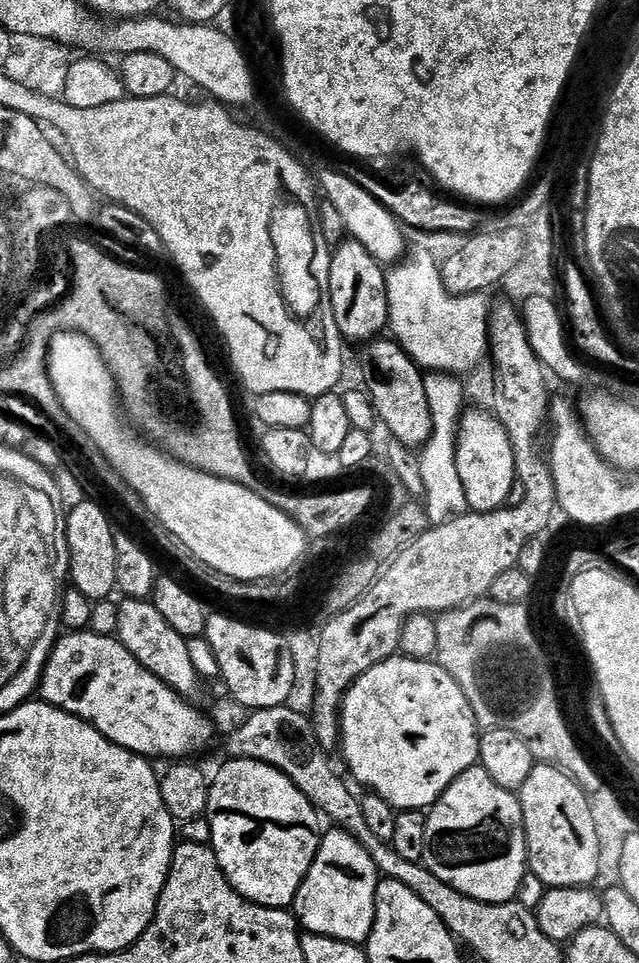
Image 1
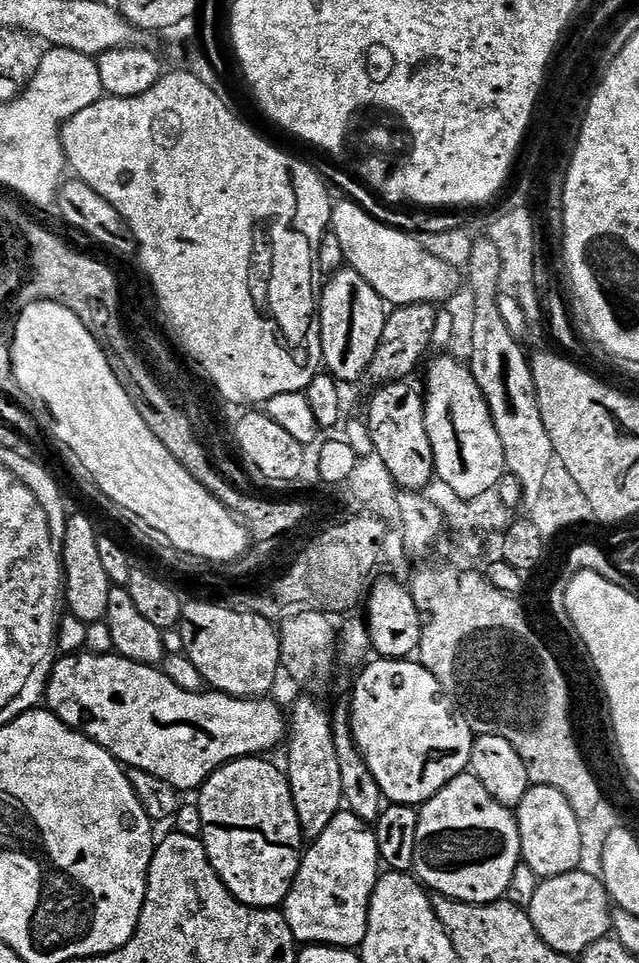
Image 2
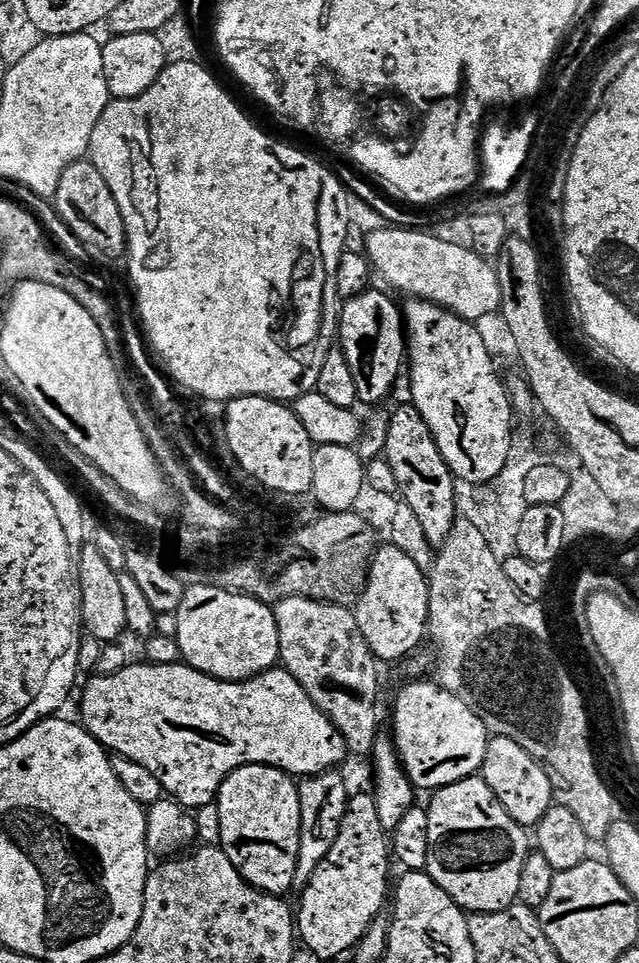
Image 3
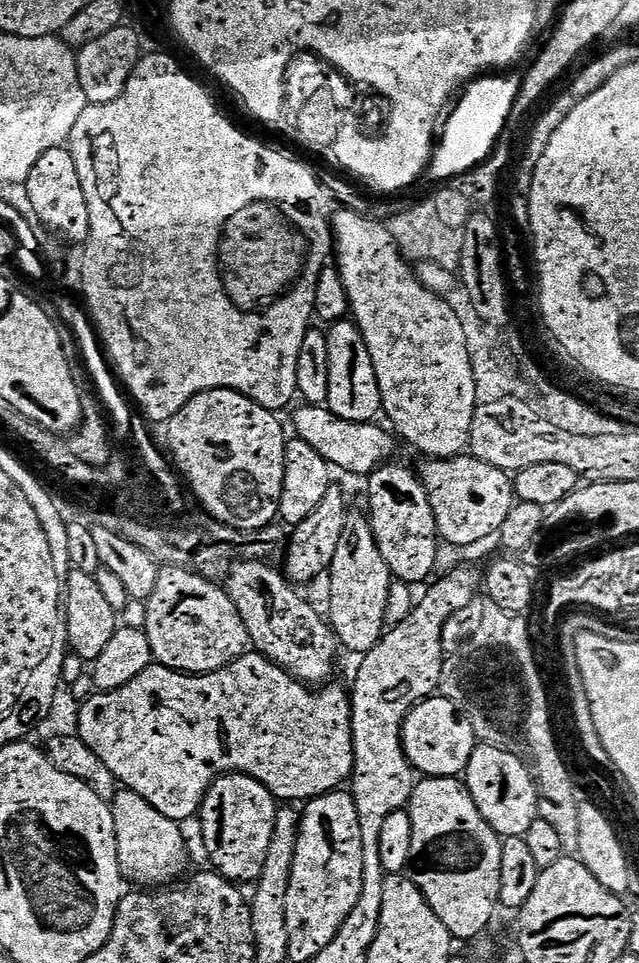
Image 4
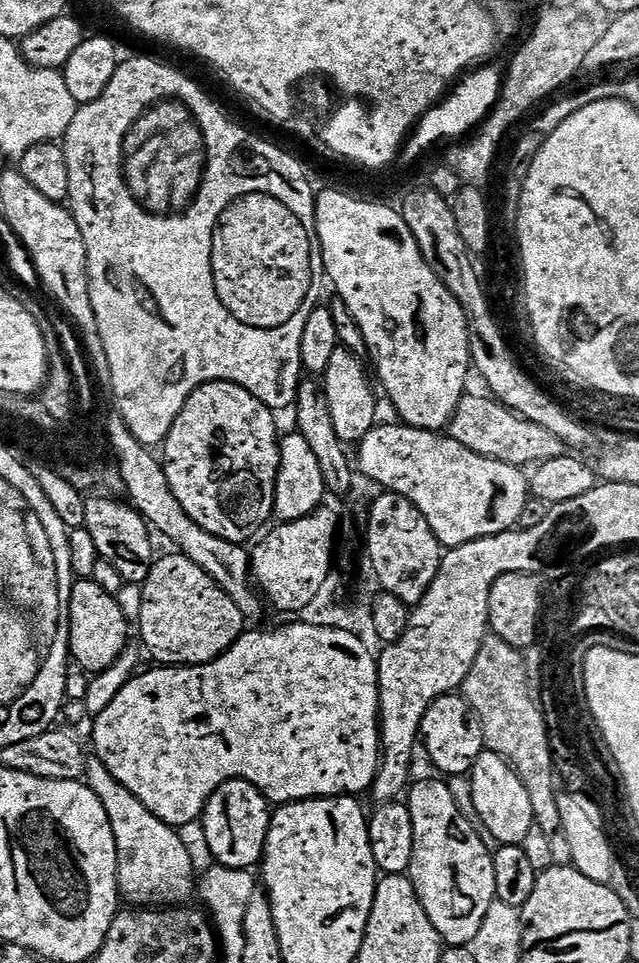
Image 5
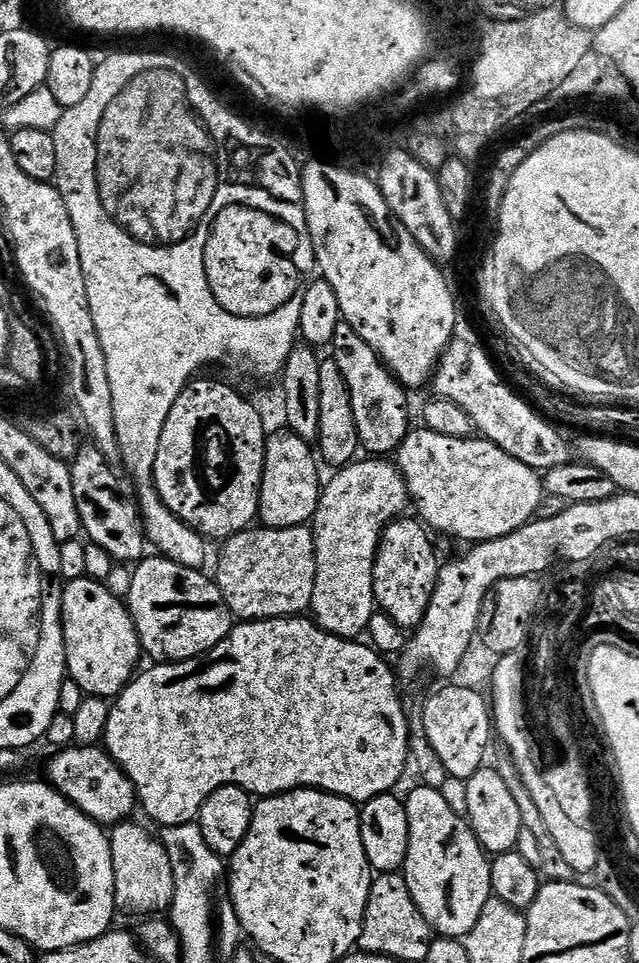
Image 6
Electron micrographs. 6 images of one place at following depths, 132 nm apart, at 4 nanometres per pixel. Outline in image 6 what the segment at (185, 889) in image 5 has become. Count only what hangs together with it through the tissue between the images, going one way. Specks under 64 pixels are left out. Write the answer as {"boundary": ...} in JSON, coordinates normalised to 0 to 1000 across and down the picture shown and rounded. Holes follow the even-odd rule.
{"boundary":[[[196,854],[180,857],[172,864],[174,893],[178,895],[180,939],[186,948],[232,953],[258,948],[269,940],[272,926],[271,903],[255,875],[238,870],[222,859]]]}

